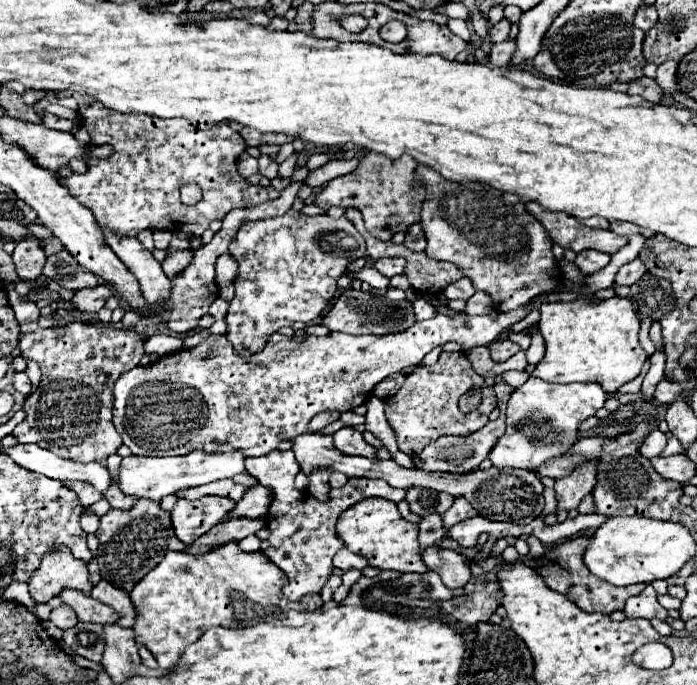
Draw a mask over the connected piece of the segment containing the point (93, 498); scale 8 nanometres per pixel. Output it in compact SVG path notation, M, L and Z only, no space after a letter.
M68 480L64 484L78 496L78 500L80 500L80 504L84 508L88 508L90 504L102 500L102 494L96 492L96 488L92 484L86 484L86 482L68 482Z

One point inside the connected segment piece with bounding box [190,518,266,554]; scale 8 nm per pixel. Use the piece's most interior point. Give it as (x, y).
(231, 529)

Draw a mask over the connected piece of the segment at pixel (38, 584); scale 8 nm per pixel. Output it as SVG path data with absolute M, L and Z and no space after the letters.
M58 548L58 552L46 552L38 572L30 576L28 586L30 596L36 602L46 602L52 596L58 596L62 588L76 588L84 594L90 594L92 590L88 566L74 558L72 552L66 552L66 548Z

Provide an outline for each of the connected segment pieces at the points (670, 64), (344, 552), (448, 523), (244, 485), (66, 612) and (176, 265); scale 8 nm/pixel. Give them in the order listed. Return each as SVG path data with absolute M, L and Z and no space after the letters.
M668 60L660 64L656 70L656 82L666 92L676 92L676 66L678 66L676 60Z
M342 548L342 550L334 556L334 566L340 568L342 572L346 572L346 570L352 570L352 568L362 570L362 568L366 568L368 564L366 564L366 560L364 560L362 556L350 552L348 548Z
M462 496L454 498L454 504L450 506L450 510L446 510L442 514L442 522L444 522L444 530L446 534L450 532L450 528L458 522L462 522L464 518L474 518L478 516L478 512L474 512L474 508L468 504L468 500L462 500Z
M242 474L242 476L234 476L228 480L218 480L218 482L210 482L206 486L198 486L198 488L186 488L182 492L176 492L176 496L184 496L188 500L198 500L202 496L214 494L214 496L224 496L224 498L232 498L234 502L238 502L244 492L248 488L252 488L256 484L254 476L250 474Z
M62 604L50 612L50 622L56 624L60 630L66 630L66 628L72 628L72 624L76 624L78 620L76 620L74 610L70 606Z
M180 250L180 252L172 252L166 256L166 260L162 262L162 270L166 272L168 278L174 278L178 274L182 274L192 260L192 250Z

